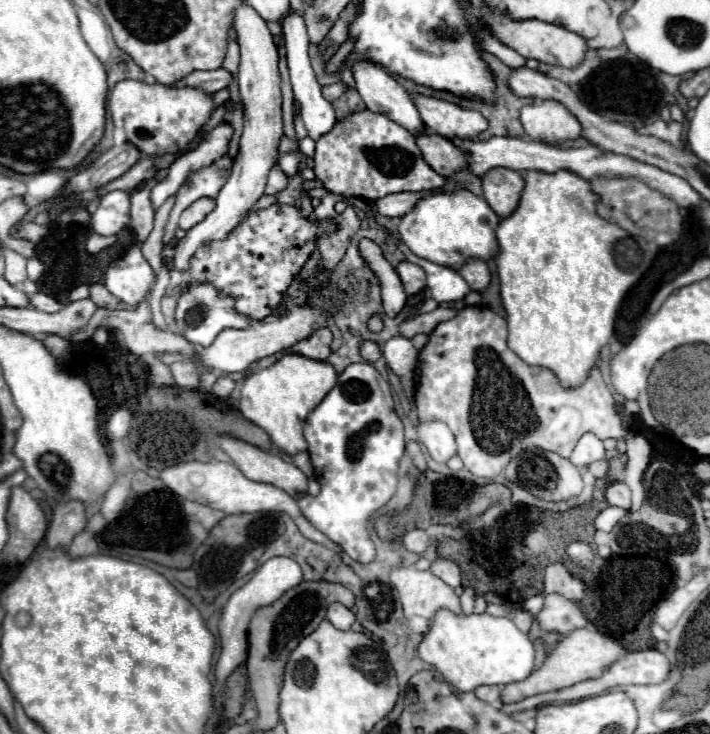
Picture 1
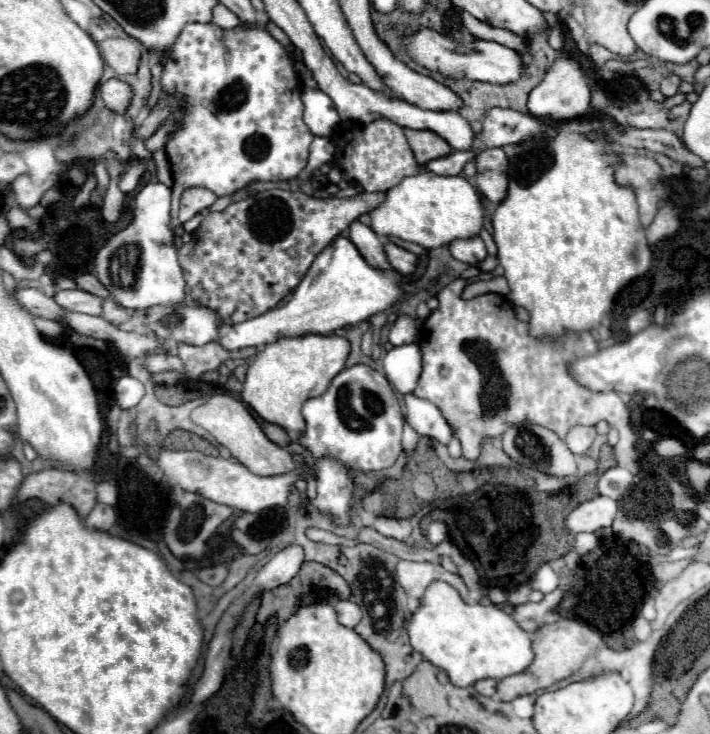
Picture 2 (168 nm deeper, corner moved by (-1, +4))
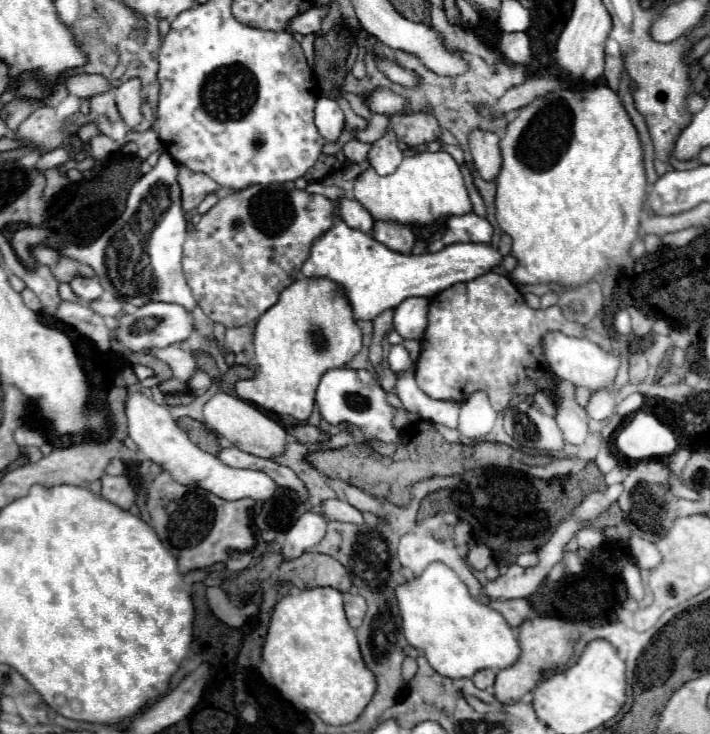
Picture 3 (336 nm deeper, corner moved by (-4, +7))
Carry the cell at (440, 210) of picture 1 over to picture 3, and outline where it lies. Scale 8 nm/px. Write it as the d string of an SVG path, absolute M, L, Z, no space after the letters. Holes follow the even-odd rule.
M421 151L415 155L405 155L397 171L385 177L377 175L373 167L367 167L355 179L353 197L363 203L373 219L397 221L403 225L427 225L441 217L463 215L473 209L459 165L445 151Z

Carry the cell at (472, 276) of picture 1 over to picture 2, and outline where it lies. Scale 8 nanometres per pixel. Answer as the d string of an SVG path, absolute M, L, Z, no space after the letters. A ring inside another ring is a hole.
M468 238L468 240L454 240L450 246L450 252L456 260L476 266L480 264L488 254L486 254L486 246L480 238Z

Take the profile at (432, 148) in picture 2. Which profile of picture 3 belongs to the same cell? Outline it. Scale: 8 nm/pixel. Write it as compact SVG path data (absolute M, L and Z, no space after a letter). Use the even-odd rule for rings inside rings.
M409 111L409 113L393 115L389 127L401 143L411 147L435 141L441 129L437 119L429 111Z

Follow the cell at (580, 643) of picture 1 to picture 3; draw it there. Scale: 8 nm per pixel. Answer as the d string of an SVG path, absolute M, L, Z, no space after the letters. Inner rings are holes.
M555 617L525 619L525 623L521 623L519 633L517 633L517 639L521 643L521 655L517 663L497 673L495 687L493 687L497 701L517 703L525 693L529 693L539 683L539 679L543 677L543 671L553 671L553 669L563 667L573 653L573 645L577 637L579 637L579 631L571 621L563 621ZM543 657L545 657L545 669L543 669Z

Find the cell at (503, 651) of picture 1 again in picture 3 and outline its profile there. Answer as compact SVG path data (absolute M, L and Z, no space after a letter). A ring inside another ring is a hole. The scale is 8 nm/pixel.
M431 563L419 577L397 585L395 599L407 643L423 651L429 665L449 679L473 677L479 669L505 669L521 653L517 629L509 627L497 611L471 597L465 583L445 563Z

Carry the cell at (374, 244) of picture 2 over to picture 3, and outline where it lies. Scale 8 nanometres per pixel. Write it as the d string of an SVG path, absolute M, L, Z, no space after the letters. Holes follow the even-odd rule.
M343 197L339 201L337 213L353 229L359 229L365 233L369 233L373 229L373 217L369 215L369 211L365 211L365 207L361 207L361 203L357 203L357 199Z

